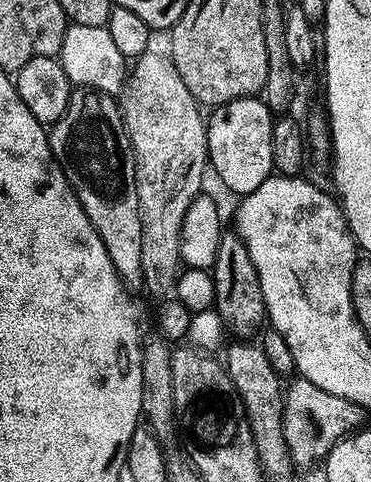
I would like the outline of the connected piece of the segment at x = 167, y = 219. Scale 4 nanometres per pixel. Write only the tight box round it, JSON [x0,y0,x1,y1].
[120,52,208,295]

